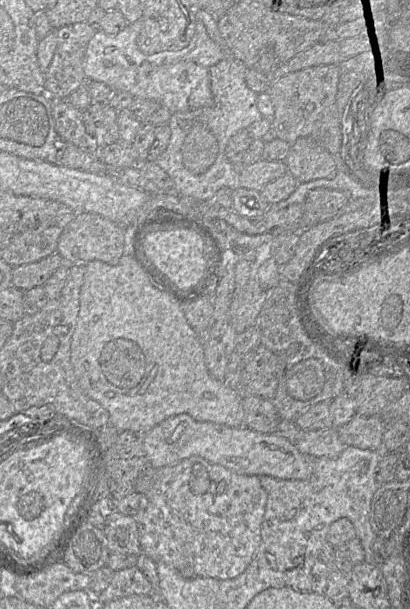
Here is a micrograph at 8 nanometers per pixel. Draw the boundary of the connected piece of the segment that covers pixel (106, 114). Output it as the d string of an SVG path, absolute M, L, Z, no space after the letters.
M92 103L84 110L86 131L95 138L98 146L115 143L119 138L118 111L109 104Z

